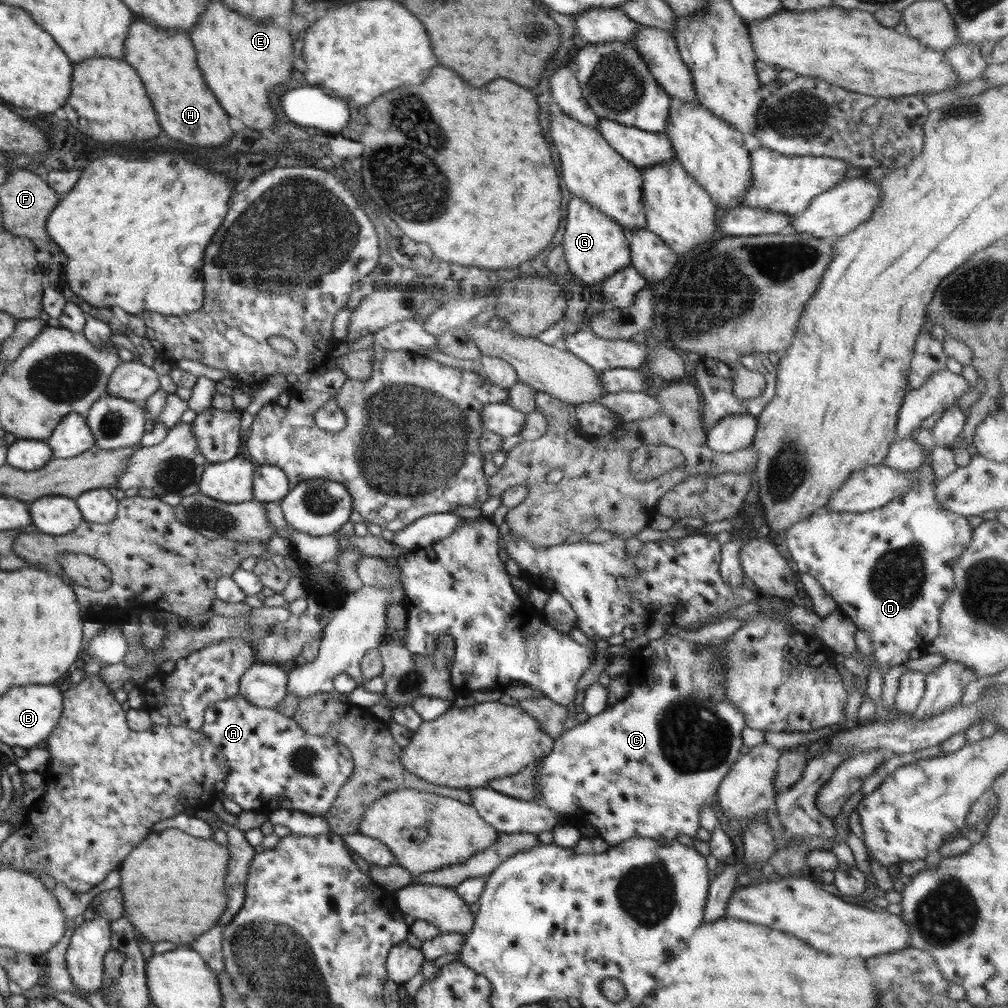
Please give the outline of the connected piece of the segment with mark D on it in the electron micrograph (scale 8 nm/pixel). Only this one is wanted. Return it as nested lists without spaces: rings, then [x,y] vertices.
[[[922,429],[916,434],[915,441],[923,446],[927,460],[914,470],[919,476],[902,497],[864,512],[816,512],[791,526],[785,533],[786,546],[796,562],[798,573],[804,572],[816,578],[837,602],[838,610],[858,629],[870,633],[877,664],[892,667],[906,662],[909,652],[920,648],[924,642],[930,644],[940,632],[941,606],[954,590],[953,562],[967,549],[973,533],[968,517],[950,512],[937,503],[936,481],[929,464],[929,456],[936,447],[931,429]]]

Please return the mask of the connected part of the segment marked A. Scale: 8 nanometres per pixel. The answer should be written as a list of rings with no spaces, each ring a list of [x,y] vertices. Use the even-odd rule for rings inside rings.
[[[240,694],[208,706],[200,730],[210,737],[210,742],[222,752],[229,766],[226,787],[221,797],[233,800],[244,811],[285,808],[324,816],[343,784],[350,778],[355,765],[350,751],[346,746],[335,742],[334,738],[308,734],[298,727],[294,719],[276,711],[276,708],[256,707]]]

